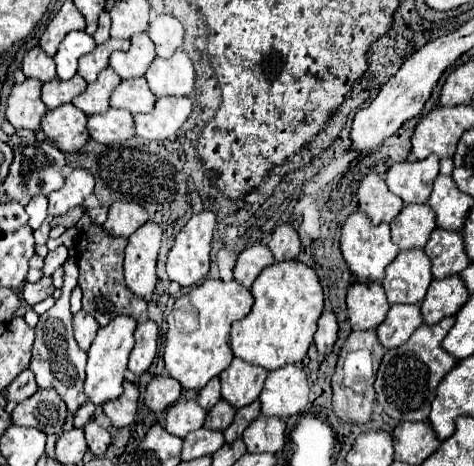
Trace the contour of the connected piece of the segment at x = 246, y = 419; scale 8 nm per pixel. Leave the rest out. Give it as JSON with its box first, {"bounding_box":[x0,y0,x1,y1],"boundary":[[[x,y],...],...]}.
{"bounding_box":[224,401,260,443],"boundary":[[[254,401],[252,405],[246,405],[244,409],[238,409],[236,415],[234,415],[234,423],[232,423],[232,427],[230,427],[228,431],[224,431],[226,441],[230,443],[230,441],[240,439],[242,433],[244,433],[244,429],[246,429],[258,415],[260,415],[260,403],[258,403],[258,401]]]}

